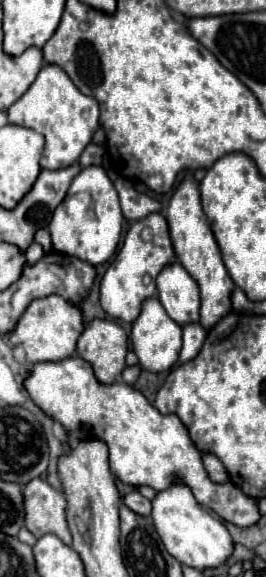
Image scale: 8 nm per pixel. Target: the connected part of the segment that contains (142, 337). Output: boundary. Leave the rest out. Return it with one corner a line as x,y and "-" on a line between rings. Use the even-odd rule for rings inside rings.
158,298
144,300
142,312
132,324
132,348
140,360
140,366
150,372
166,372
178,362
182,348
182,326
174,324
174,320
166,316
166,310
162,308
162,304
158,304

